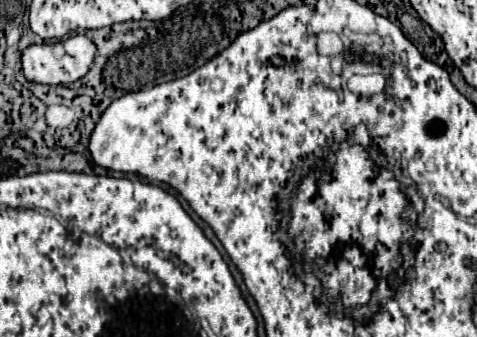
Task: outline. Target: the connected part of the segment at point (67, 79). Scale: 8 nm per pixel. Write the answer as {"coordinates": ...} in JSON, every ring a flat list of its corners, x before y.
{"coordinates":[[74,35,56,43,26,47,22,51,22,71,28,81,44,85,64,85,84,77,94,61,94,55,96,55,96,45,84,35]]}

